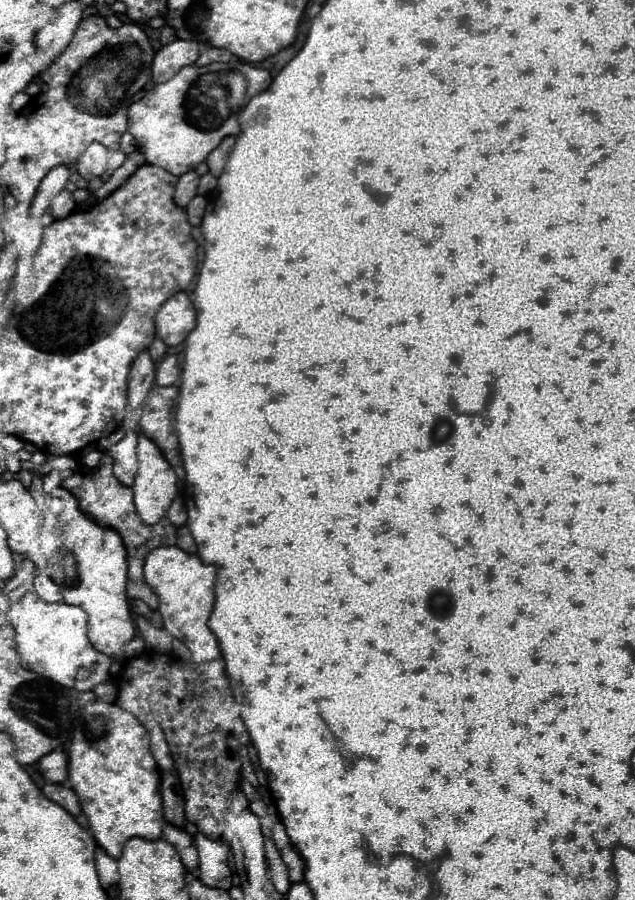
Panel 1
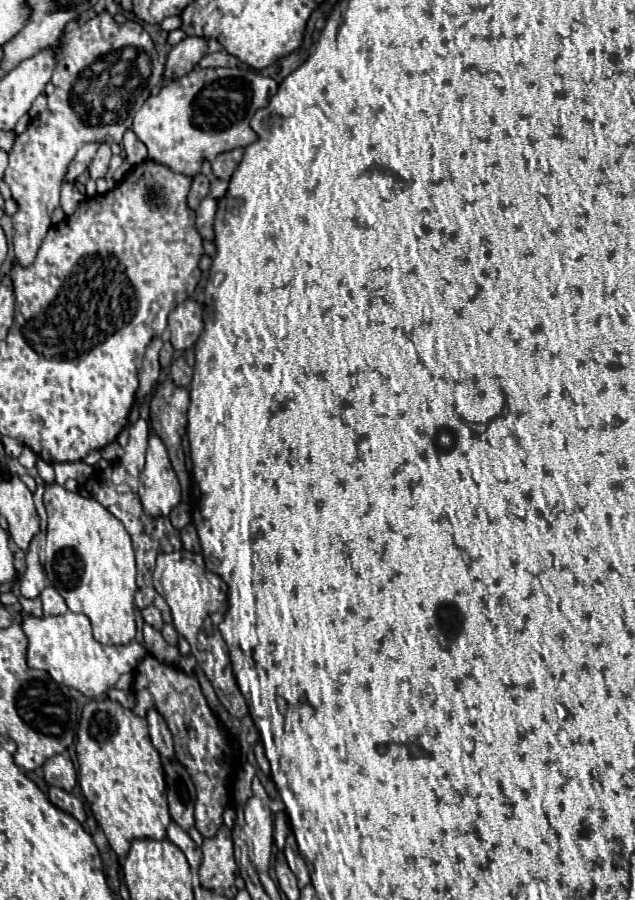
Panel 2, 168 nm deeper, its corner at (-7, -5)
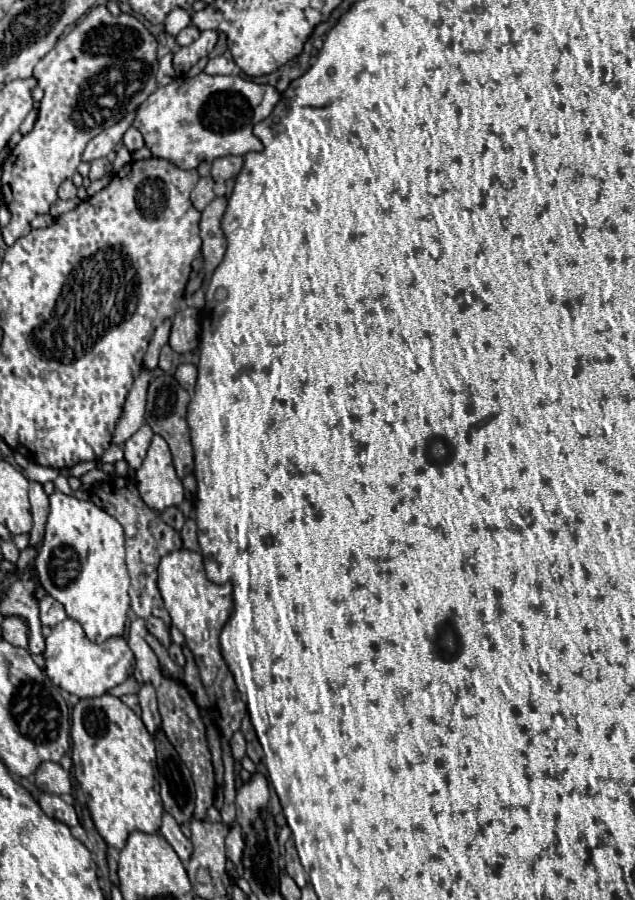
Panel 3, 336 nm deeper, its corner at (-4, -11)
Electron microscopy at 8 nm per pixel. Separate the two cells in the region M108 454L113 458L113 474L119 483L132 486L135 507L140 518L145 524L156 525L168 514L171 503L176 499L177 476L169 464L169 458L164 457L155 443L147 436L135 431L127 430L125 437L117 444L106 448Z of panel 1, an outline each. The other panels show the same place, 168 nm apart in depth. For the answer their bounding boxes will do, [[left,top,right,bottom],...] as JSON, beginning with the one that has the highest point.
[[106,430,139,486],[132,433,178,526]]

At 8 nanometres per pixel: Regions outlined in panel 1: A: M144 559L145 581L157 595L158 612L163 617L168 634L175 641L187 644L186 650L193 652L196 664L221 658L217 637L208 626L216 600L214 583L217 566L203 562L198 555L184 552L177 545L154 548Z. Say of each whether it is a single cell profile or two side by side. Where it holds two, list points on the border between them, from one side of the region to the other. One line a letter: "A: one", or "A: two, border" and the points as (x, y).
A: one

